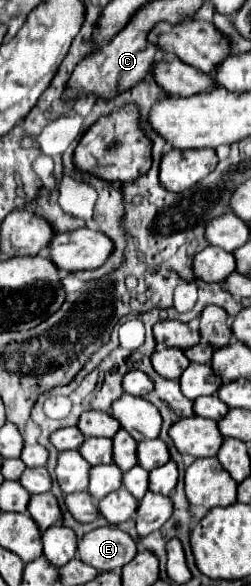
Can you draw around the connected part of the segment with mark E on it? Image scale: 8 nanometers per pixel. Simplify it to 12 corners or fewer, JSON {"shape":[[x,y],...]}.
{"shape":[[117,526],[85,534],[79,558],[101,570],[121,570],[137,554]]}

